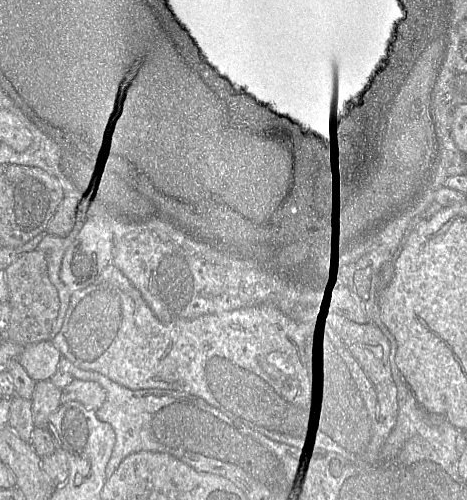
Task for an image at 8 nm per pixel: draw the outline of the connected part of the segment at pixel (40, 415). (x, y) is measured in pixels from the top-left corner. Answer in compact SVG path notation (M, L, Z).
M50 380L37 381L32 397L32 414L35 427L46 427L48 417L61 405L61 389Z

